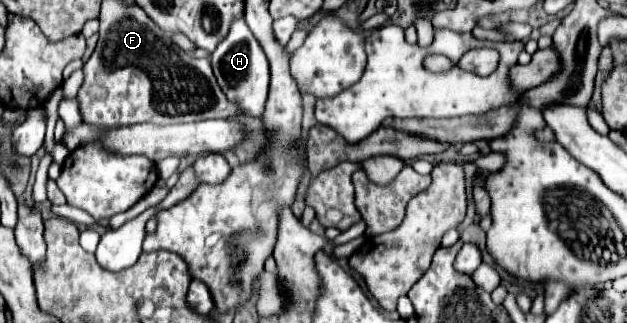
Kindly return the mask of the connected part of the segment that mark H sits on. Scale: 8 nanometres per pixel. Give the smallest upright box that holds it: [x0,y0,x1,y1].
[211,20,269,118]

